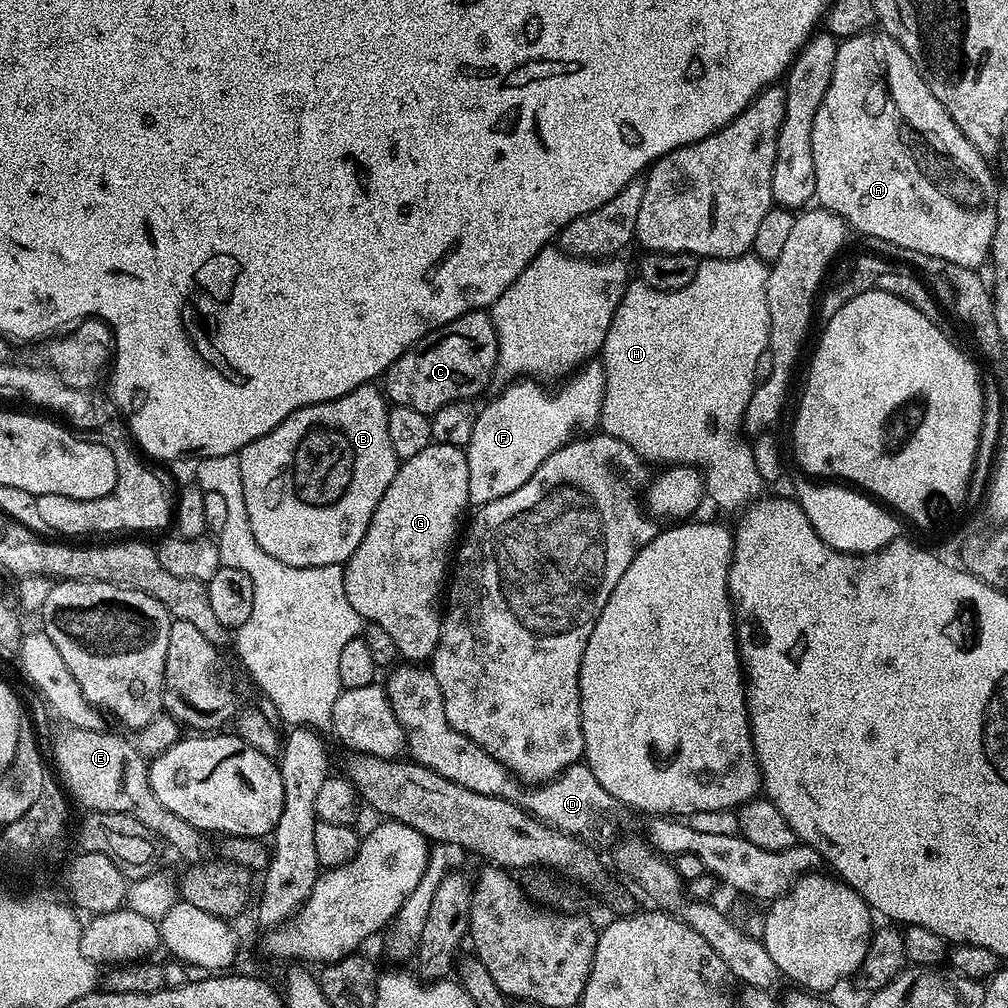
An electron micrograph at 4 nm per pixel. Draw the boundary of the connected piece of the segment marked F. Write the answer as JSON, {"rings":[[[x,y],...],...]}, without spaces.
{"rings":[[[593,358],[576,369],[571,378],[565,379],[561,388],[551,392],[543,388],[543,383],[532,378],[520,378],[509,383],[505,392],[500,392],[485,408],[481,407],[476,414],[474,434],[466,446],[470,482],[468,483],[468,499],[473,505],[489,504],[506,494],[514,494],[522,482],[526,482],[550,458],[554,450],[566,446],[577,435],[576,427],[592,430],[600,423],[602,398],[604,397],[604,366],[599,359]]]}

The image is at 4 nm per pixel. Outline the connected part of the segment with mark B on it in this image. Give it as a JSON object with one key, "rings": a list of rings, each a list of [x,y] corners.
{"rings":[[[375,383],[363,384],[337,400],[299,408],[294,414],[287,416],[281,424],[274,426],[270,434],[262,434],[262,438],[250,442],[238,453],[242,466],[242,494],[246,498],[246,514],[250,530],[254,530],[258,546],[262,546],[262,550],[266,550],[270,558],[278,558],[278,562],[286,562],[286,566],[299,568],[317,568],[331,564],[343,566],[348,563],[370,526],[370,518],[374,518],[374,510],[378,510],[378,502],[382,502],[382,494],[386,494],[386,486],[394,482],[398,461],[394,454],[394,446],[390,446],[389,411],[390,404],[383,391]]]}

